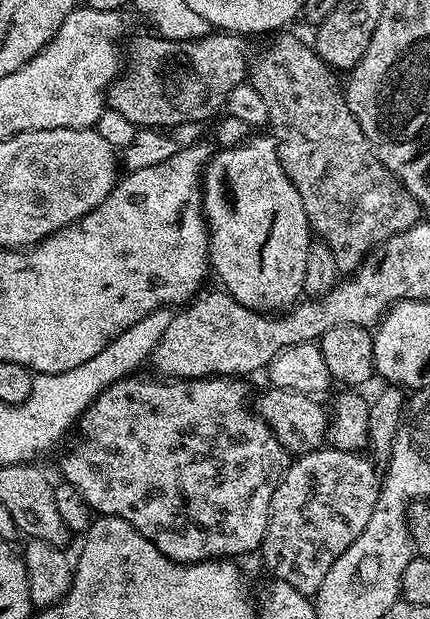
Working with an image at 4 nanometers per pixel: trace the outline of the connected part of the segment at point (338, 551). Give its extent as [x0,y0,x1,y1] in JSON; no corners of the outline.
[260,447,382,596]

